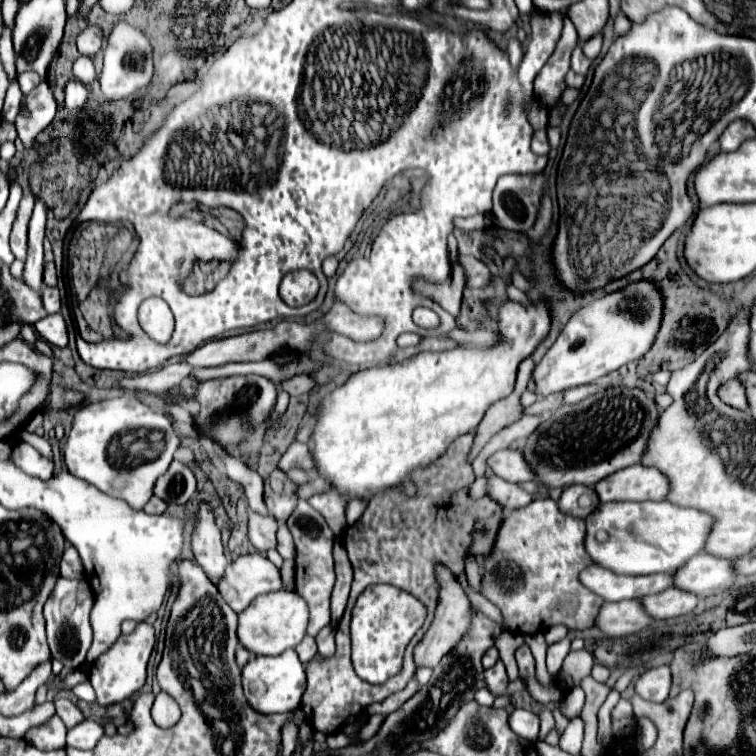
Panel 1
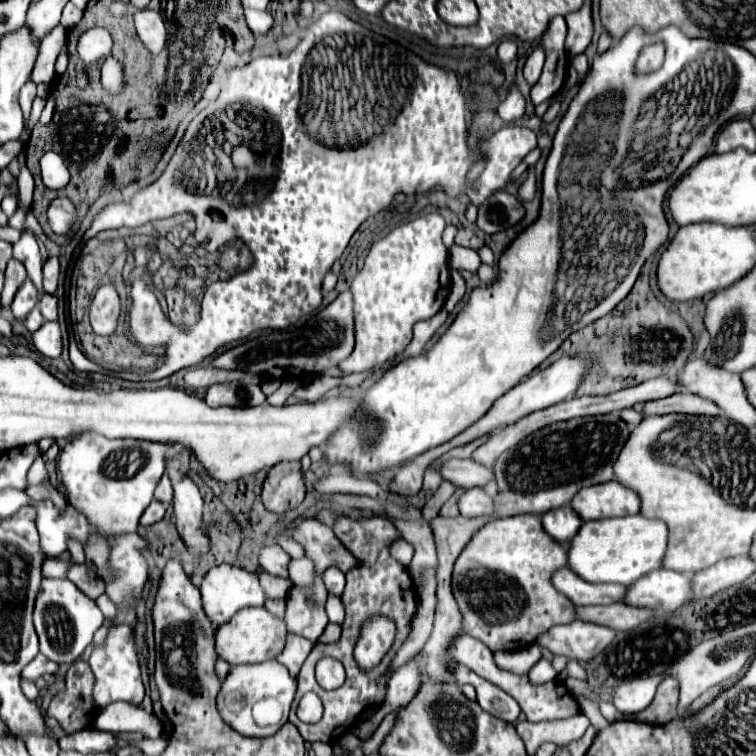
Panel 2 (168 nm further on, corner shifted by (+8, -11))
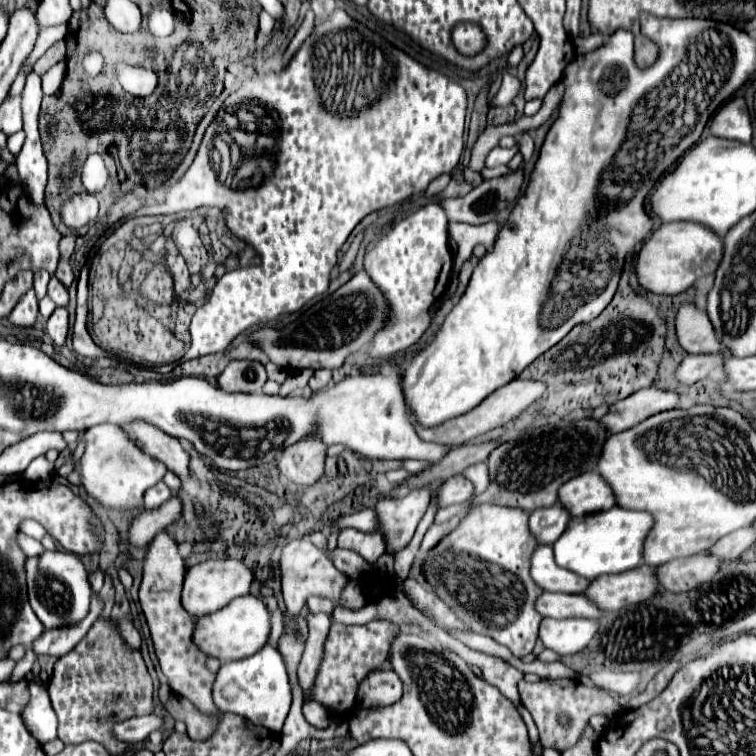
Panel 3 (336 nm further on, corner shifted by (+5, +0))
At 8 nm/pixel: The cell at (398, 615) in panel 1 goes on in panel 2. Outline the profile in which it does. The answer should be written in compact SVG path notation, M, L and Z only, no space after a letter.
M372 617L364 623L360 639L354 649L354 657L360 667L368 669L380 663L384 653L390 649L390 643L394 641L396 627L386 617Z

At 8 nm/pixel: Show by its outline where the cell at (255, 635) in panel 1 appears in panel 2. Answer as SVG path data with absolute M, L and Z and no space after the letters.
M244 607L230 619L230 623L224 623L214 633L214 643L218 641L218 657L224 659L230 665L242 665L242 663L262 663L268 659L276 659L278 651L282 651L286 643L286 623L272 613L268 613L264 607Z

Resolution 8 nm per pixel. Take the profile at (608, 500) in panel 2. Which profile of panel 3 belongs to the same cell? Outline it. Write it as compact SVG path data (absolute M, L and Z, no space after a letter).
M585 472L565 482L559 488L559 500L571 512L571 516L601 512L617 504L613 488L605 482L599 472Z

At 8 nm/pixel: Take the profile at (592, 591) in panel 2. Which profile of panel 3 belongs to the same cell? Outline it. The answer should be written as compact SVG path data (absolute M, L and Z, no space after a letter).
M541 546L535 550L531 560L531 576L533 580L547 592L565 592L565 594L577 594L585 592L591 584L591 580L559 568L553 560L553 548Z

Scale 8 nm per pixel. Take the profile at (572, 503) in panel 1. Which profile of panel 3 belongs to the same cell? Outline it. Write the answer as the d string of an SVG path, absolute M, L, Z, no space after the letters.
M559 502L549 508L539 508L529 516L529 528L539 544L553 544L565 532L571 514Z

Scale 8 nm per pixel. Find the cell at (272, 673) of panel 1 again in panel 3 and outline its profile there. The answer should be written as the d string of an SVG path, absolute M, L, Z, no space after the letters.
M265 646L257 654L235 660L235 662L225 662L215 678L213 684L213 700L217 708L223 712L233 712L239 714L247 720L251 720L257 726L265 726L271 732L279 734L285 722L285 716L291 706L291 688L289 688L289 678L285 670L285 662L279 654L277 648Z

